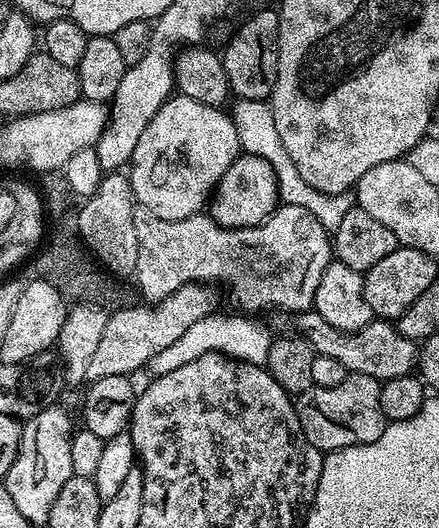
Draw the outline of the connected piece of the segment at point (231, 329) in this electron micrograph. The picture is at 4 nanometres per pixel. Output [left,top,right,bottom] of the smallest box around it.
[146,315,273,377]

